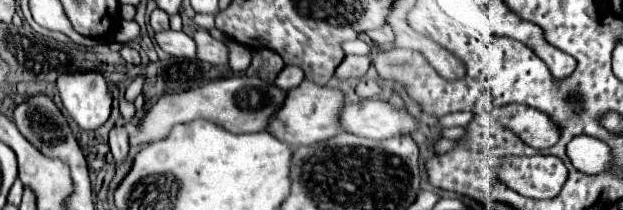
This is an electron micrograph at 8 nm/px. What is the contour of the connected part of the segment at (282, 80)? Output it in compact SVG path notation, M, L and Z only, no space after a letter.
M285 66L285 68L277 74L275 84L277 84L279 88L293 90L293 88L297 88L297 86L301 84L303 78L305 78L305 74L303 74L303 70L301 70L299 66Z

